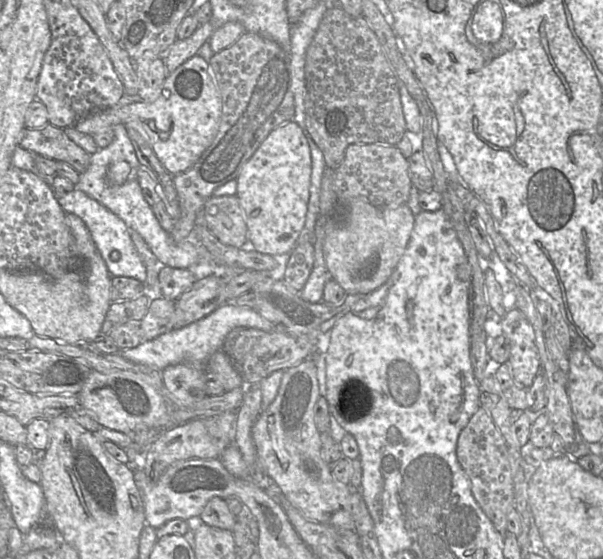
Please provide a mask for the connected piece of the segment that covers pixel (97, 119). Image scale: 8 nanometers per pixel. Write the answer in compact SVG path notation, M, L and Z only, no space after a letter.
M194 55L167 75L157 99L147 103L126 97L120 104L87 116L75 125L79 132L94 135L124 124L138 130L150 143L163 167L173 176L187 171L212 143L221 119L221 98L208 62Z

